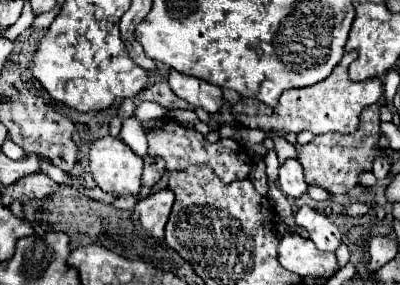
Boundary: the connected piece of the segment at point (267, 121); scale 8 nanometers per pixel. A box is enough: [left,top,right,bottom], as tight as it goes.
[232,50,384,134]

